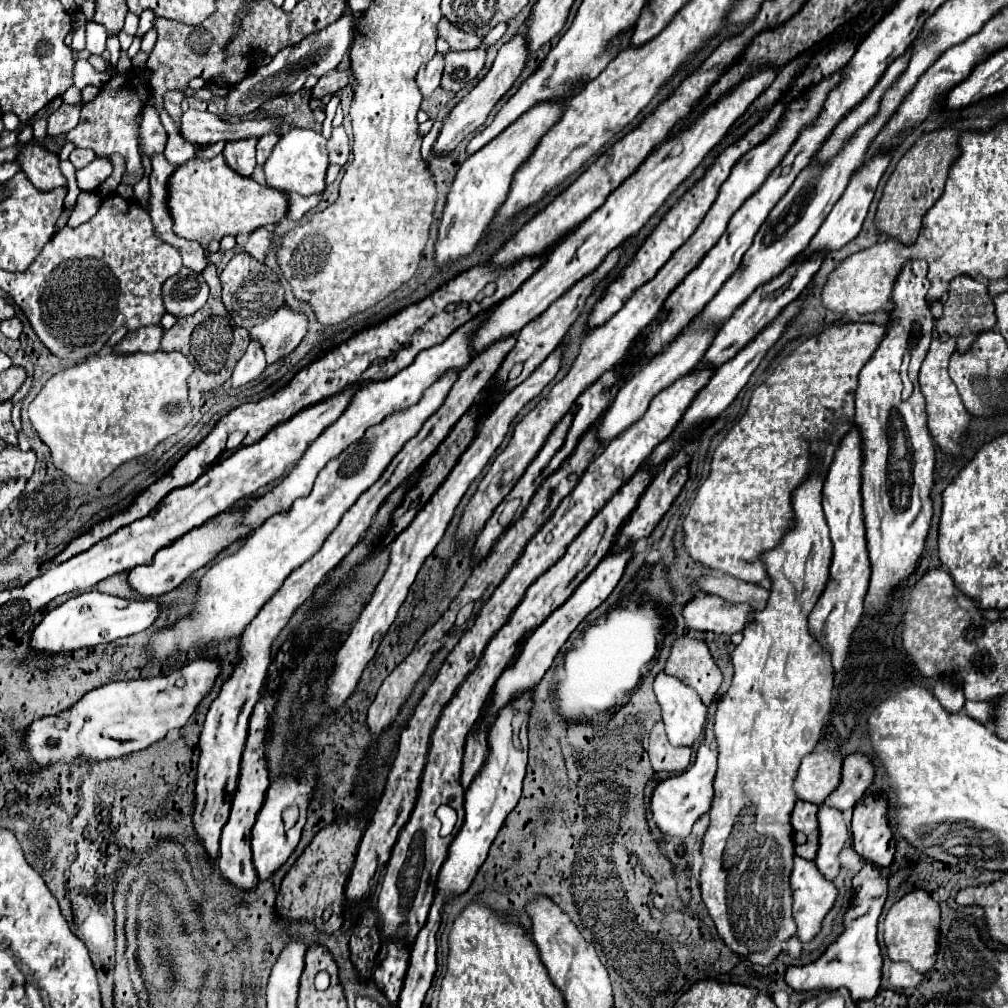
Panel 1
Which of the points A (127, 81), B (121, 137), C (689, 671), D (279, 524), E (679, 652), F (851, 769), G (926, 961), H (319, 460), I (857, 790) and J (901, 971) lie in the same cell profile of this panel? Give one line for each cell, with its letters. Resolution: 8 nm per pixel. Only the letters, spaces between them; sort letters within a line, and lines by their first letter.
A B
C E
D
F I
G
H
J

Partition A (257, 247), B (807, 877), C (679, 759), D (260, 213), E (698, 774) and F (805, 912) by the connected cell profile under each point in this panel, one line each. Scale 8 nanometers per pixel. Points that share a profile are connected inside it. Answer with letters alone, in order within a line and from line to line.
A
B F
C
D
E

